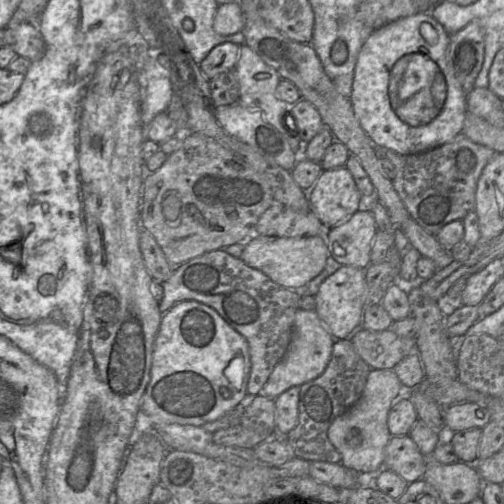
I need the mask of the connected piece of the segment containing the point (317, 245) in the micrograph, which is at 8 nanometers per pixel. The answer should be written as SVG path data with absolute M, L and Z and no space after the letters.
M326 232L324 235L294 238L252 235L247 241L240 242L245 243L245 246L239 258L249 267L264 273L278 285L288 289L297 289L307 285L309 281L319 275L325 268L329 257L325 235Z

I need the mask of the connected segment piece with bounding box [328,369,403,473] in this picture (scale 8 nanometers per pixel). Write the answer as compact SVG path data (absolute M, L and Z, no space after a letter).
M371 369L360 398L328 428L328 439L341 454L341 464L357 473L381 470L384 450L391 437L388 413L393 403L403 395L403 385L392 369Z

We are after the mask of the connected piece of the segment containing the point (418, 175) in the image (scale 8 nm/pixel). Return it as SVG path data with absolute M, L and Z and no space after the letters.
M459 133L450 142L427 152L400 155L392 150L384 150L385 157L395 167L395 177L391 180L395 191L406 206L410 217L423 229L435 235L446 224L460 220L475 211L477 183L484 167L496 152L486 146L472 142L463 133Z

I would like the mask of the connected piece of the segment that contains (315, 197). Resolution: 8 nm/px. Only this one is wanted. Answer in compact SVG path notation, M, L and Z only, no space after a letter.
M344 166L323 170L308 193L310 211L330 229L360 208L360 193L350 171Z

